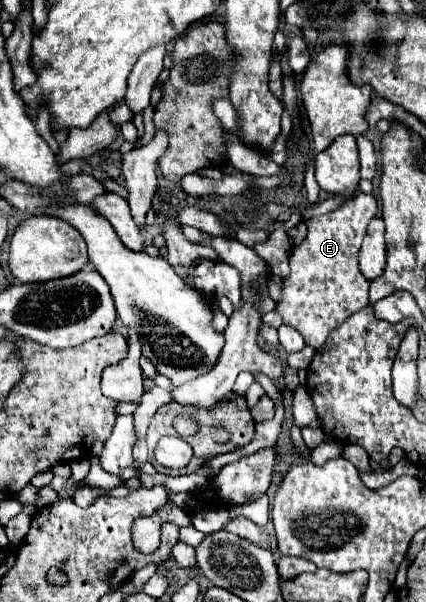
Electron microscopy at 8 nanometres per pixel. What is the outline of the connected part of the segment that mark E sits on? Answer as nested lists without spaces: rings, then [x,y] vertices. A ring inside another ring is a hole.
[[[360,192],[342,202],[336,210],[322,216],[312,216],[306,222],[308,236],[298,248],[292,250],[290,276],[284,280],[278,312],[286,324],[294,326],[314,350],[326,342],[330,330],[338,328],[348,316],[368,304],[370,282],[360,274],[358,254],[366,226],[376,216],[376,212],[376,196]]]

